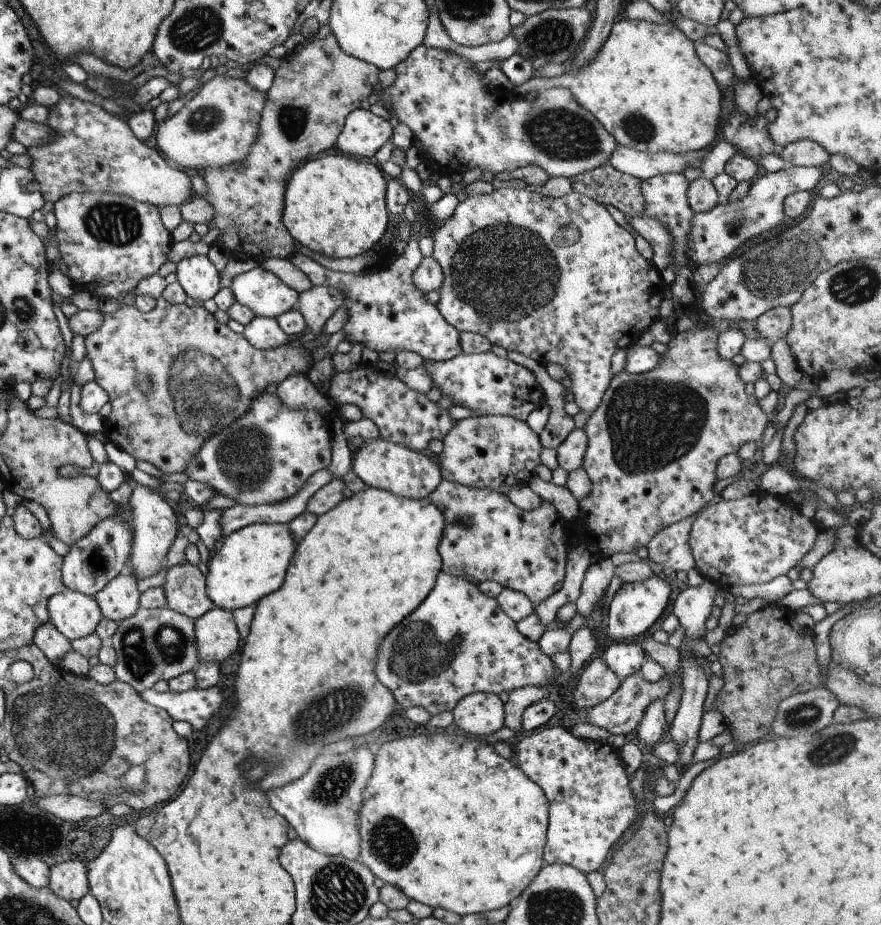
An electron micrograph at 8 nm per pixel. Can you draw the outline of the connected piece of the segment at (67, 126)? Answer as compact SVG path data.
M60 96L59 102L48 110L48 118L44 122L54 132L54 140L46 145L31 147L27 154L32 158L28 169L34 176L34 186L43 197L44 202L54 203L61 196L72 192L100 192L125 195L140 203L149 203L157 206L185 204L193 199L191 183L188 176L181 170L171 168L167 160L159 156L157 150L149 148L140 141L128 127L126 121L118 115L104 111L99 105L80 99Z

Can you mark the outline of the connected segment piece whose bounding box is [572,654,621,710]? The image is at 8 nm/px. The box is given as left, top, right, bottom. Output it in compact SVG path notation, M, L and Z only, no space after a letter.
M597 654L583 666L577 676L572 692L574 705L589 710L609 698L620 682Z

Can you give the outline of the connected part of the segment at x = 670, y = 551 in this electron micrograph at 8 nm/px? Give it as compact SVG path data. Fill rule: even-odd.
M695 515L670 524L660 530L646 544L645 561L659 564L661 568L671 568L675 572L687 572L694 567L694 560L687 544L691 523Z

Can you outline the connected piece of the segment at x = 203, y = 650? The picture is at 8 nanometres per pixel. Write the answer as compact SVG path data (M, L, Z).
M213 607L194 619L194 645L199 662L217 663L239 648L239 633L232 612Z

